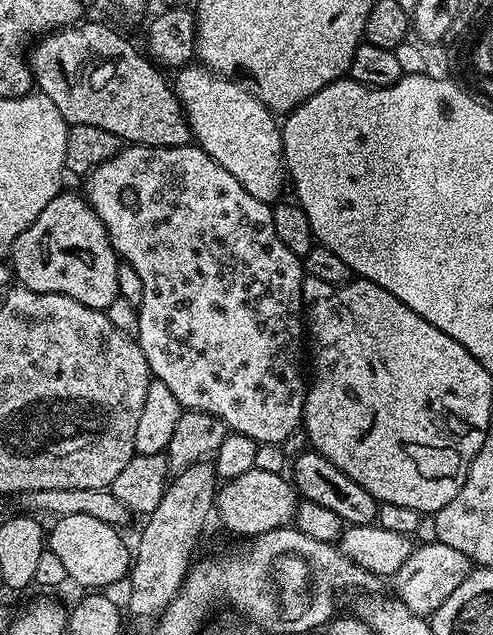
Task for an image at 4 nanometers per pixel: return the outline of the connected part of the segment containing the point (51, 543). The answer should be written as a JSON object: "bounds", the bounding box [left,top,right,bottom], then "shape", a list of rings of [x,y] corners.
{"bounds":[45,515,133,591],"shape":[[[65,515],[56,520],[56,525],[50,526],[45,537],[46,548],[61,559],[65,566],[68,582],[76,581],[87,591],[107,591],[110,585],[130,574],[133,564],[133,553],[123,542],[123,537],[116,526],[101,523],[101,519],[93,519],[93,515]]]}

